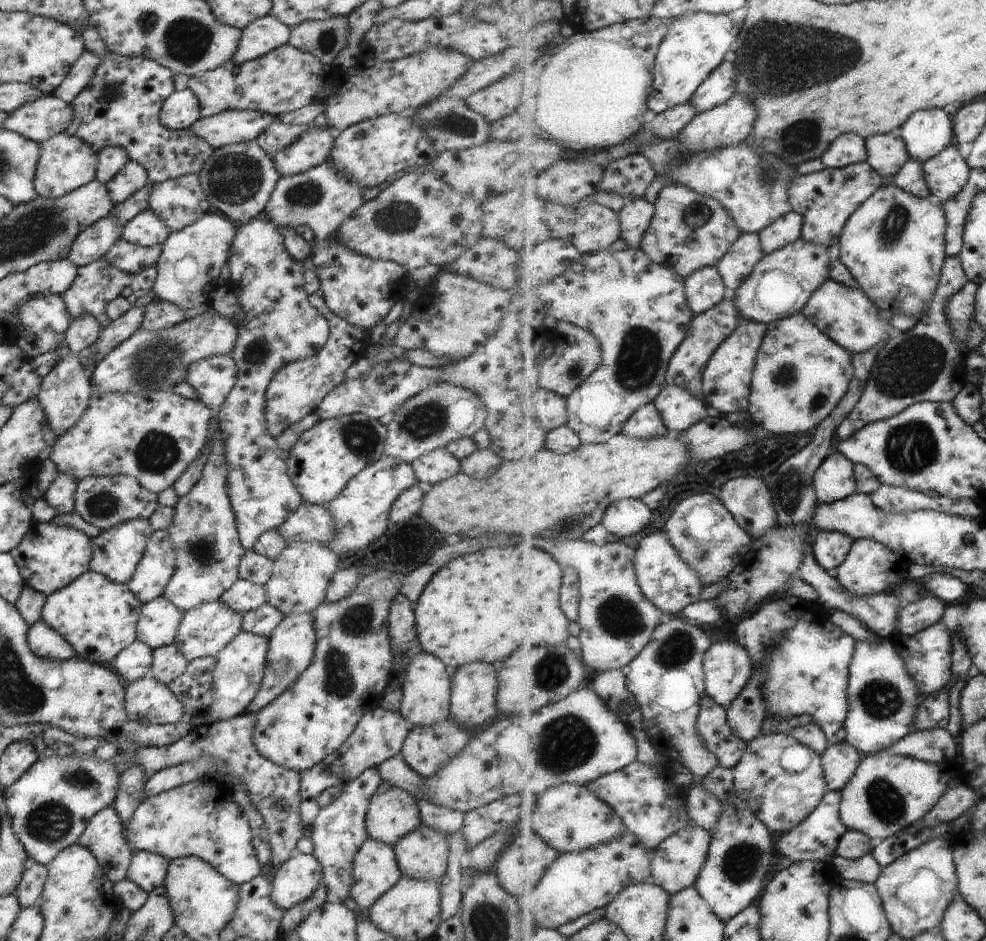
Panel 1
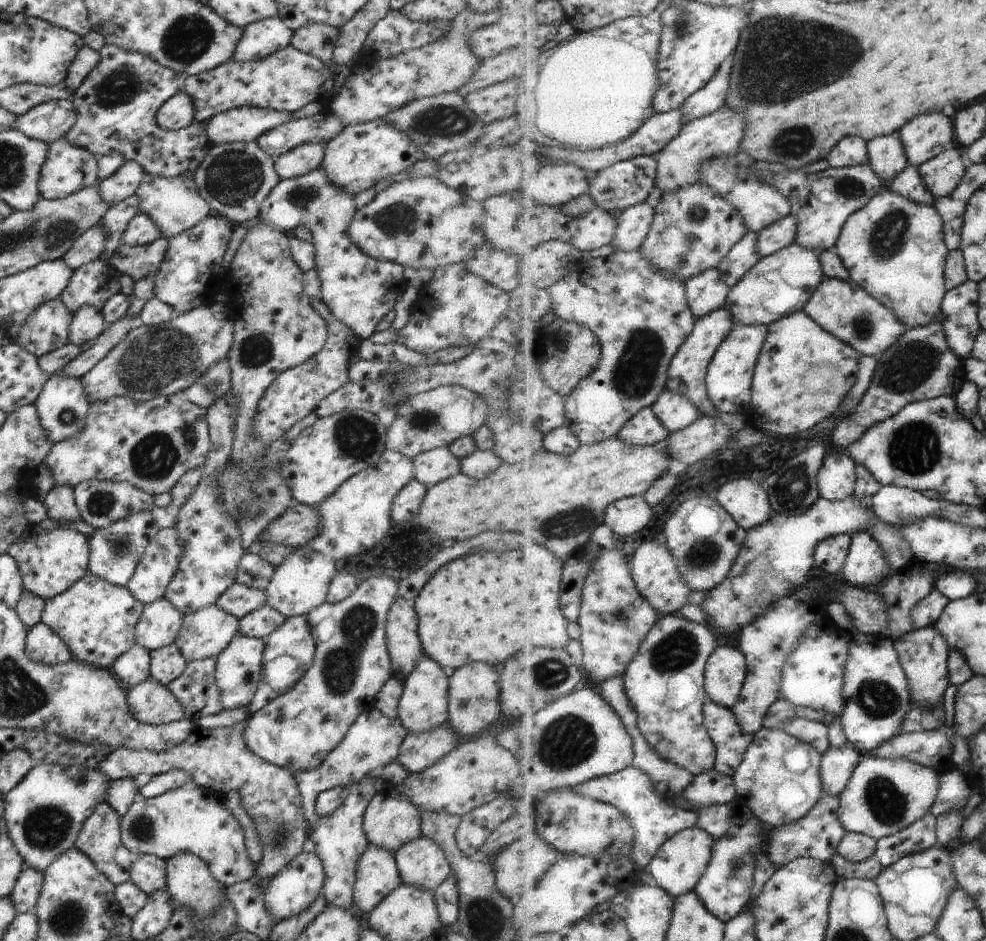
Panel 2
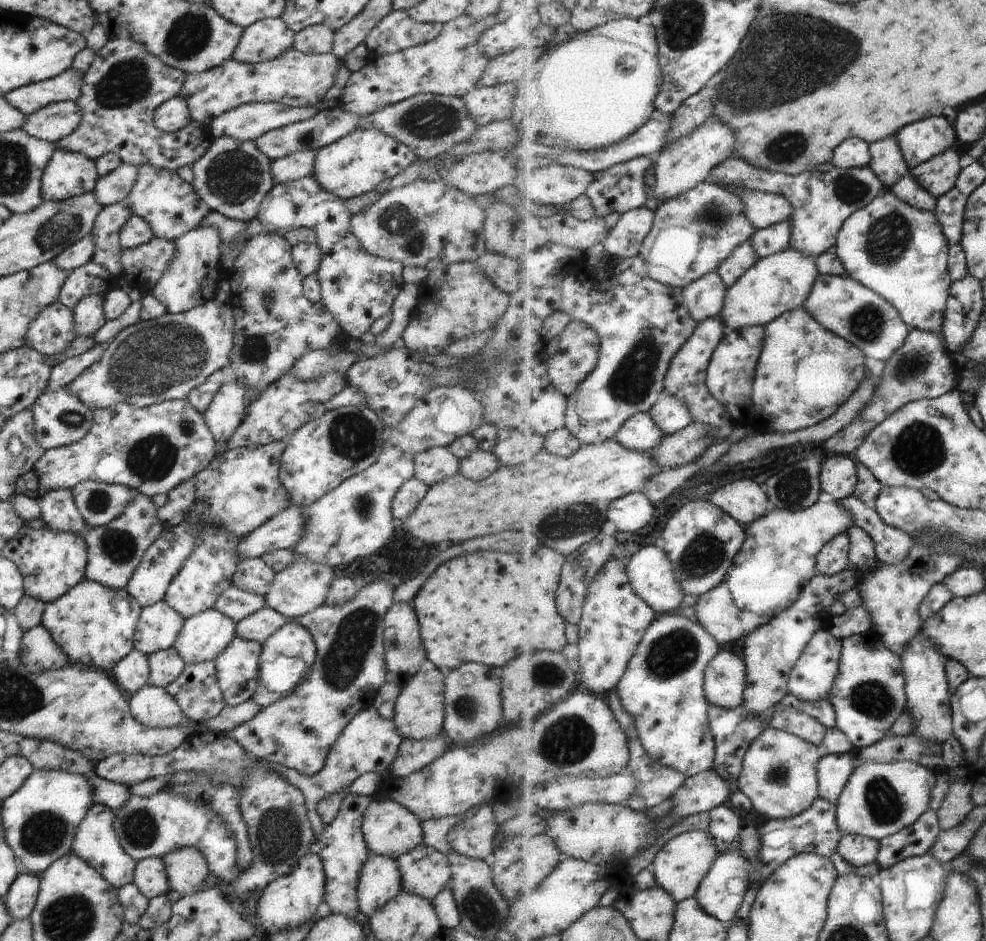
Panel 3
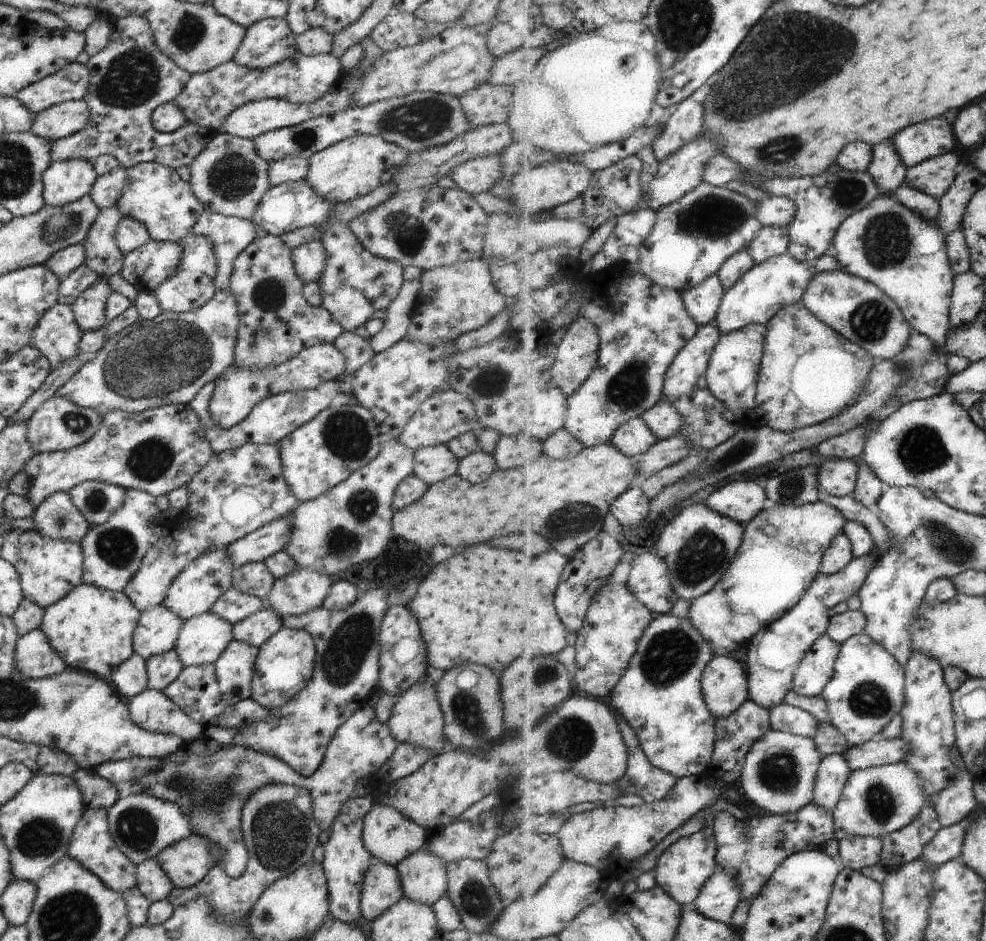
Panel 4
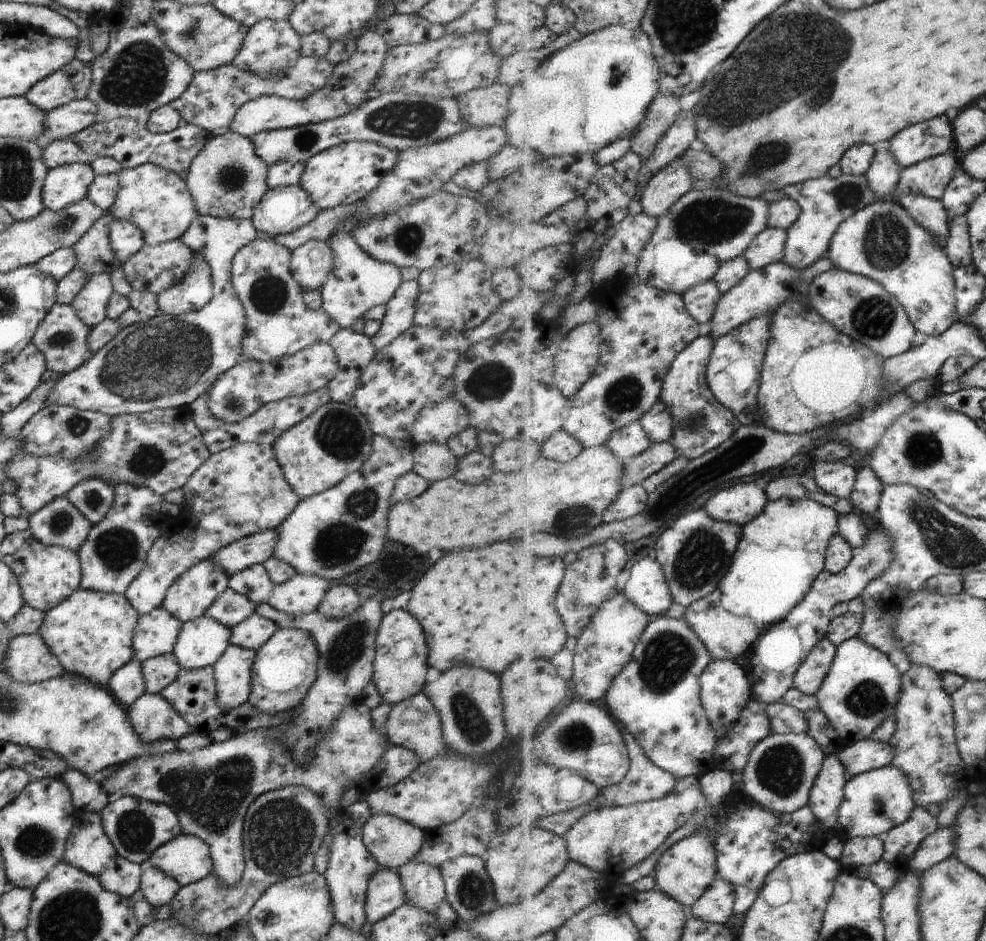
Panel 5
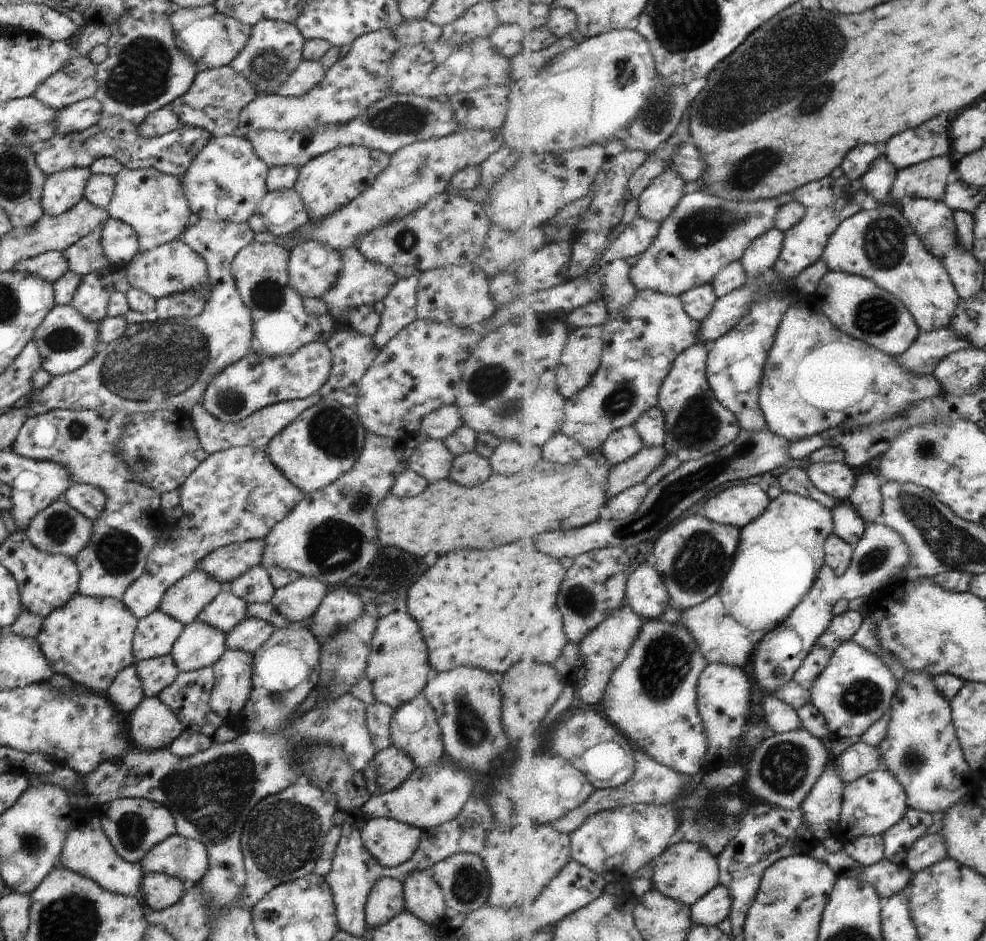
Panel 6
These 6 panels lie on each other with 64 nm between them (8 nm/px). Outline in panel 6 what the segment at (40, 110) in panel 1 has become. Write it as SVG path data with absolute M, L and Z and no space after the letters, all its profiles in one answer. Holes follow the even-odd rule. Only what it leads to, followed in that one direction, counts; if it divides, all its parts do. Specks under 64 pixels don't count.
M91 97L65 106L55 114L55 134L69 134L91 128L99 122L101 104Z

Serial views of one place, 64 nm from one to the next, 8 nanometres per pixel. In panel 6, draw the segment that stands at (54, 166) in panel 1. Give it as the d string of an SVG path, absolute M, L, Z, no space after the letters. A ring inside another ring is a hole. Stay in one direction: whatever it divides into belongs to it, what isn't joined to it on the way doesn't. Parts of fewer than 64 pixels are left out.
M68 168L44 177L40 192L42 213L47 216L65 214L82 199L83 186L91 172L87 168Z

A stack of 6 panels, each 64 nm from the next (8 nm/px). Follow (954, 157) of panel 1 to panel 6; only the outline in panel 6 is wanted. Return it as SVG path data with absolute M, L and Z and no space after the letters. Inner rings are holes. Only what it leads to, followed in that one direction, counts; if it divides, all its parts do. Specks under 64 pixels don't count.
M942 156L900 170L891 190L891 202L902 206L912 198L945 200L949 175L955 166L949 156Z

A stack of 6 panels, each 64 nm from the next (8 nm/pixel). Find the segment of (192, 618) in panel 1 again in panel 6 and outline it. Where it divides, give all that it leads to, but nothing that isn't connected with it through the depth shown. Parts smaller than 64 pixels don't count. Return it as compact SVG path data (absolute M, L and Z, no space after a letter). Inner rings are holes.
M191 621L187 626L183 625L169 656L179 672L211 667L224 654L225 636L204 622Z

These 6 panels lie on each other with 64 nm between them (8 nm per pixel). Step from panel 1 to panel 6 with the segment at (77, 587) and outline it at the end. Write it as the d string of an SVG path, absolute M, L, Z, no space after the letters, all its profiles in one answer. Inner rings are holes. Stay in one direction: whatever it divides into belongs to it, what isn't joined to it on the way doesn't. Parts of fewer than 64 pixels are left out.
M76 593L69 602L42 618L35 640L54 673L66 676L75 686L103 694L116 674L137 661L132 653L136 624L135 616L120 600Z

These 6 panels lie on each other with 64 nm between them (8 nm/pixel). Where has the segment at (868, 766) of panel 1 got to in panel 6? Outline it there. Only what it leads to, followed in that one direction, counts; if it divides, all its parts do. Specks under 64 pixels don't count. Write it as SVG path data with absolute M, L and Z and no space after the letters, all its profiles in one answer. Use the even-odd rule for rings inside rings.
M879 769L859 778L858 781L846 784L842 802L841 829L845 830L851 838L867 835L883 836L887 830L899 824L906 817L909 807L907 791L899 784L899 779L895 778L889 770Z

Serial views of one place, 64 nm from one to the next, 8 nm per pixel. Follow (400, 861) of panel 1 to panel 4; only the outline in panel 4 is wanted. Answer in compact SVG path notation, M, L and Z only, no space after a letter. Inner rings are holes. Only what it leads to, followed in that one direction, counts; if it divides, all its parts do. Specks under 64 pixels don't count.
M420 848L396 864L403 897L423 906L435 904L446 894L446 864Z

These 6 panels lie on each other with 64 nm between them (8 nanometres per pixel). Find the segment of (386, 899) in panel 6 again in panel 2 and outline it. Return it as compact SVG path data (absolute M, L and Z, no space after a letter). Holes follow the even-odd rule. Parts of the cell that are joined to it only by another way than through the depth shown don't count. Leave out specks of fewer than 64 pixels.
M371 844L359 856L355 866L352 902L363 912L371 912L387 894L400 885L393 853Z

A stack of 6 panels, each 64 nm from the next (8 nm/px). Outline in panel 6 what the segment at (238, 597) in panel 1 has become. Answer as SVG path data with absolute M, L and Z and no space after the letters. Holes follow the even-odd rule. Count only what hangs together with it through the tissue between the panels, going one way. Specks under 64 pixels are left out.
M222 590L193 618L193 622L204 622L207 626L213 626L215 630L227 634L246 617L245 608L246 602L239 600L229 590Z

